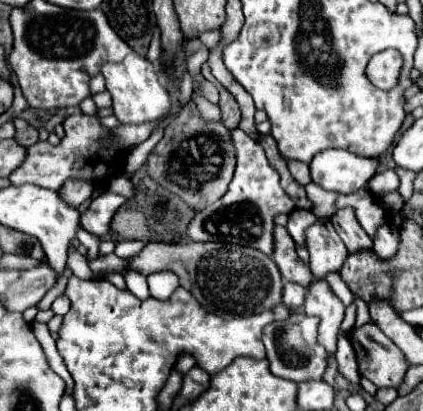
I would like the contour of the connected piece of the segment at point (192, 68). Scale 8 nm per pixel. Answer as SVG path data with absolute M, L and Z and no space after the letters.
M201 47L191 59L189 59L189 63L187 63L187 71L195 77L195 87L203 81L203 75L201 75L201 65L207 61L207 49L205 47Z

